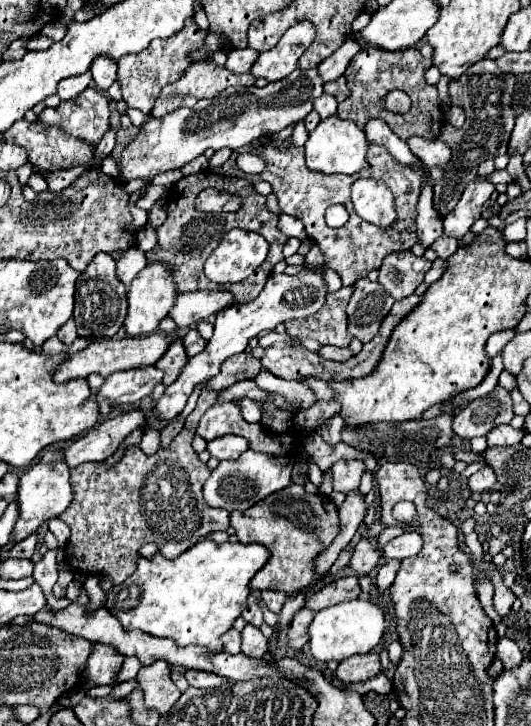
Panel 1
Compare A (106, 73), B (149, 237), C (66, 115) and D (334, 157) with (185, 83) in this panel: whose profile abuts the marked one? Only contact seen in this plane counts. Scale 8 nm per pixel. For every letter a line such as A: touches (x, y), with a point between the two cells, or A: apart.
A: apart
B: apart
C: apart
D: apart

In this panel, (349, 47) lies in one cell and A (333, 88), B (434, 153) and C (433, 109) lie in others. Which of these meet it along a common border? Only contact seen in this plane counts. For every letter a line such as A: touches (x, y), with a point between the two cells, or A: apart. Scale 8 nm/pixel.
A: touches (333, 80)
B: apart
C: touches (349, 62)

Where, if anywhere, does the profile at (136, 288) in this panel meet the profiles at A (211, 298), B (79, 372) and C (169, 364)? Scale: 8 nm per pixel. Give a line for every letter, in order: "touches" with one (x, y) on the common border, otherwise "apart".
A: touches (173, 305)
B: touches (141, 336)
C: apart

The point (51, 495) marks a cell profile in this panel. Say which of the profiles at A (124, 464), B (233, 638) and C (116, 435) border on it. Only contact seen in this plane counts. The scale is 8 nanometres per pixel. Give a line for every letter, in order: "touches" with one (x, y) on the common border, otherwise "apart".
A: touches (73, 492)
B: apart
C: touches (65, 459)

